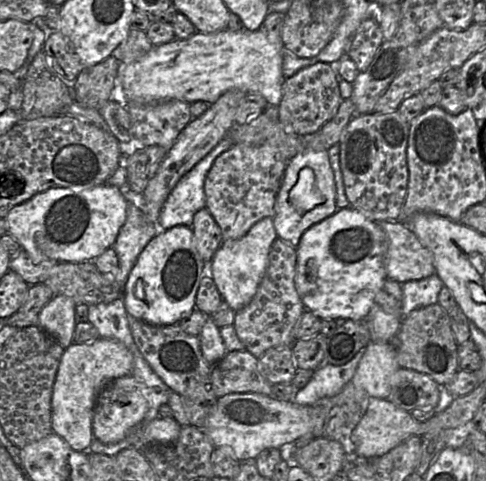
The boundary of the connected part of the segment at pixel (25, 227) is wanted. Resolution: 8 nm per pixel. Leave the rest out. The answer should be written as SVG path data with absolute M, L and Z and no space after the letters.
M102 184L75 191L70 188L49 188L14 206L6 215L8 233L20 244L32 261L71 262L94 261L106 249L112 248L127 216L127 200L120 188Z

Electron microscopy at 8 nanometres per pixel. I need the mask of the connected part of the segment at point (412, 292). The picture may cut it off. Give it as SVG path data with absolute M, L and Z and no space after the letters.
M436 273L421 280L402 283L401 317L408 316L413 310L438 303L438 295L443 286Z

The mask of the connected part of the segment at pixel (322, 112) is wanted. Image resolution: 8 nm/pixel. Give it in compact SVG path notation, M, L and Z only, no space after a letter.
M322 62L304 67L292 77L285 79L278 105L279 121L284 128L299 135L312 134L330 121L343 101L339 90L339 79L341 78L335 66Z

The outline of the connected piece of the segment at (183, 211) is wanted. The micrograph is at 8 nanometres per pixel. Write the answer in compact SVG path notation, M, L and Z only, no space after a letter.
M227 135L186 174L169 193L161 209L157 225L168 230L176 225L191 227L195 213L205 207L204 180L214 160L232 146Z

